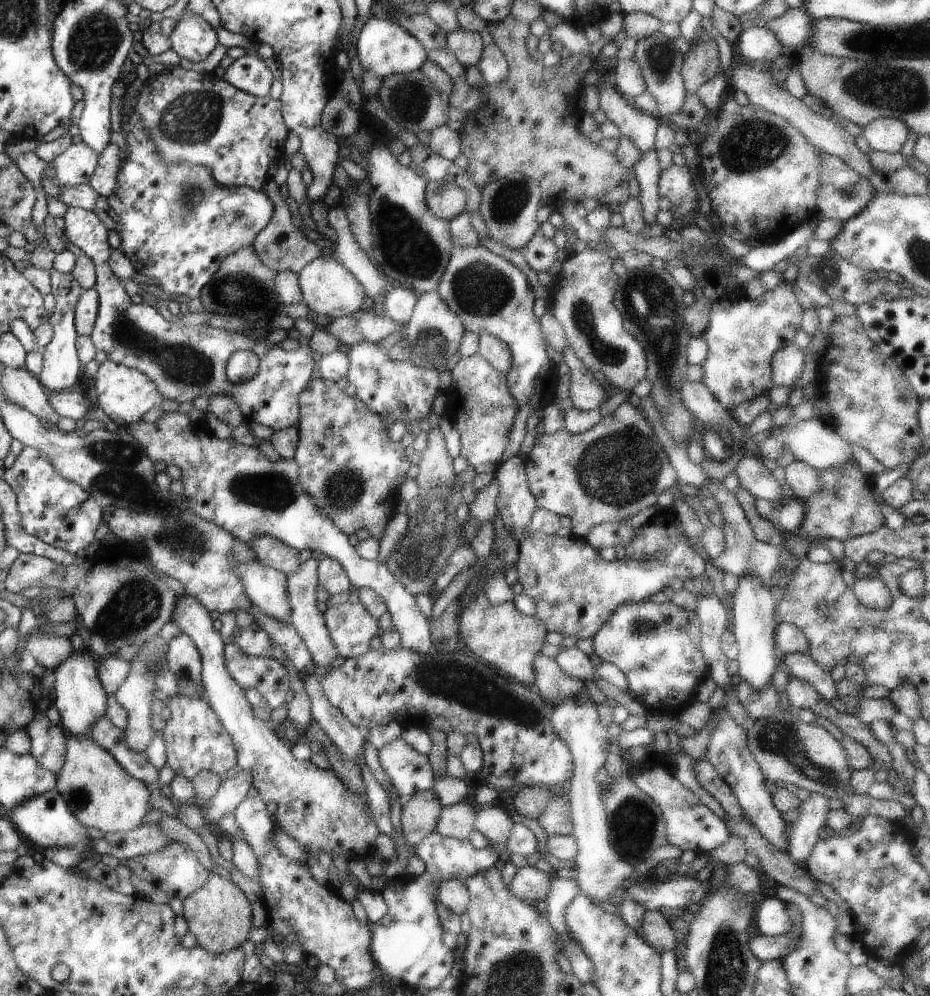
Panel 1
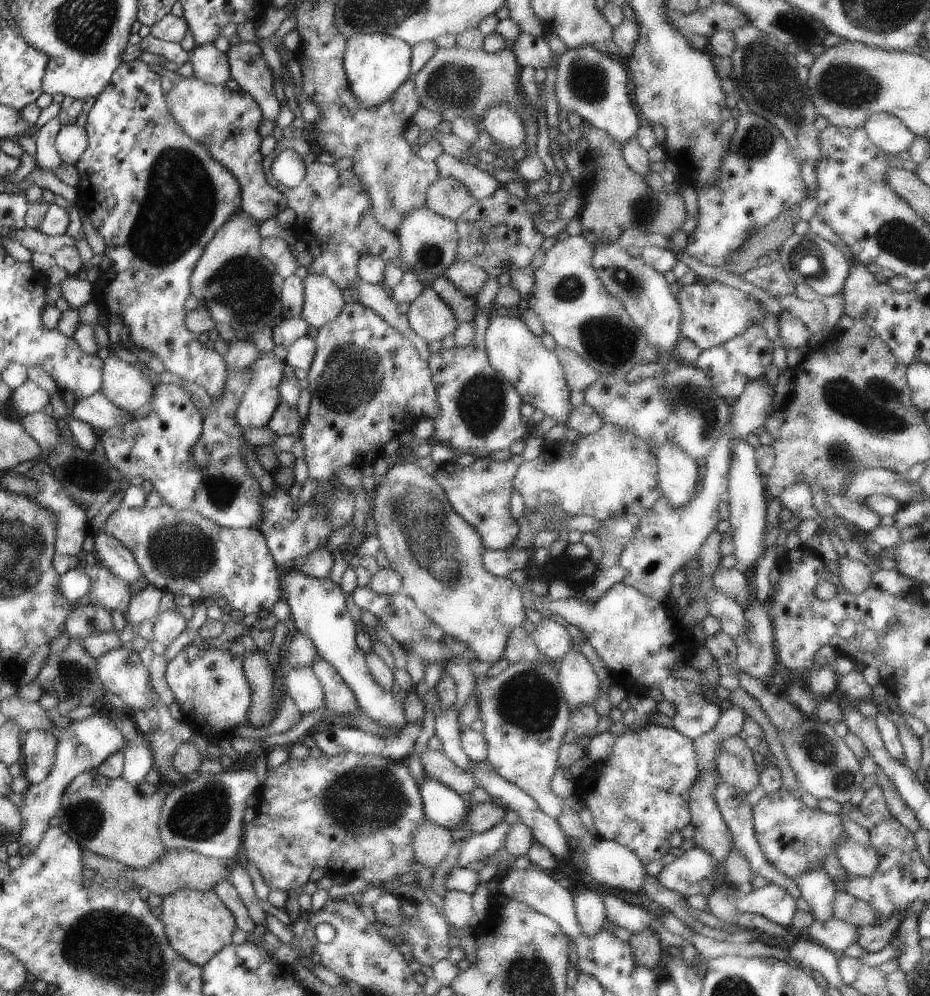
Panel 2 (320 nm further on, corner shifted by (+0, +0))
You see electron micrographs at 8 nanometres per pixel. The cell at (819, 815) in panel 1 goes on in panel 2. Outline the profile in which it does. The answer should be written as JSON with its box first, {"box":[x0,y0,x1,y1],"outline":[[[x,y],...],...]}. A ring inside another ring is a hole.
{"box":[795,870,837,922],"outline":[[[810,870],[795,879],[801,893],[806,900],[815,921],[828,922],[835,919],[832,904],[837,888],[832,878],[823,870]]]}

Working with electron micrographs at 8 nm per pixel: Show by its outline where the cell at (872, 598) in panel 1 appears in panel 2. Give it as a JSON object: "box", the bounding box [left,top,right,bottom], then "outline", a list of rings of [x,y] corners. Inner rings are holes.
{"box":[838,557,875,594],"outline":[[[840,557],[840,570],[838,570],[838,577],[840,583],[845,590],[850,594],[862,594],[864,590],[873,587],[873,572],[875,566],[868,566],[864,562],[852,560],[852,558]]]}

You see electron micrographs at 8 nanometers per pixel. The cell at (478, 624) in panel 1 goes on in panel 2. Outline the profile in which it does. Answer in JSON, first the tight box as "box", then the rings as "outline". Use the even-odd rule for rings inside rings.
{"box":[372,462,526,664],"outline":[[[393,462],[387,474],[377,480],[373,491],[372,518],[376,522],[380,549],[402,578],[401,597],[409,597],[448,636],[460,640],[474,652],[475,660],[494,664],[504,659],[510,632],[523,626],[526,619],[524,596],[507,577],[496,577],[482,566],[482,540],[450,505],[440,483],[418,462]]]}

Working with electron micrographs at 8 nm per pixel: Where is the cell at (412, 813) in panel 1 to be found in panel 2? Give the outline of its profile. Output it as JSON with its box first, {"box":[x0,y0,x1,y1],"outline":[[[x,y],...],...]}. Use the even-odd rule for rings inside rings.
{"box":[414,818,455,869],"outline":[[[428,818],[414,830],[414,860],[425,868],[435,869],[451,851],[455,841],[451,831]]]}

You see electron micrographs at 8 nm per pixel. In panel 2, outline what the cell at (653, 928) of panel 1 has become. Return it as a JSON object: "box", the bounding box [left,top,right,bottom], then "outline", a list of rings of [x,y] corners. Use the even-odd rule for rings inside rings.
{"box":[628,929,664,969],"outline":[[[653,929],[632,934],[628,944],[632,948],[634,962],[638,966],[646,966],[646,968],[650,969],[658,967],[662,960],[662,954],[664,954],[660,941],[659,933]]]}

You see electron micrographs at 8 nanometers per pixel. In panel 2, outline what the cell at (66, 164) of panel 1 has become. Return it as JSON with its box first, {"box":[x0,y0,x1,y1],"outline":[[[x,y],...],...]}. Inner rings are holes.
{"box":[54,121,89,166],"outline":[[[75,121],[69,122],[66,126],[61,126],[54,147],[61,162],[76,166],[76,162],[80,162],[82,154],[89,149],[89,136],[86,134],[85,128],[78,126]]]}

